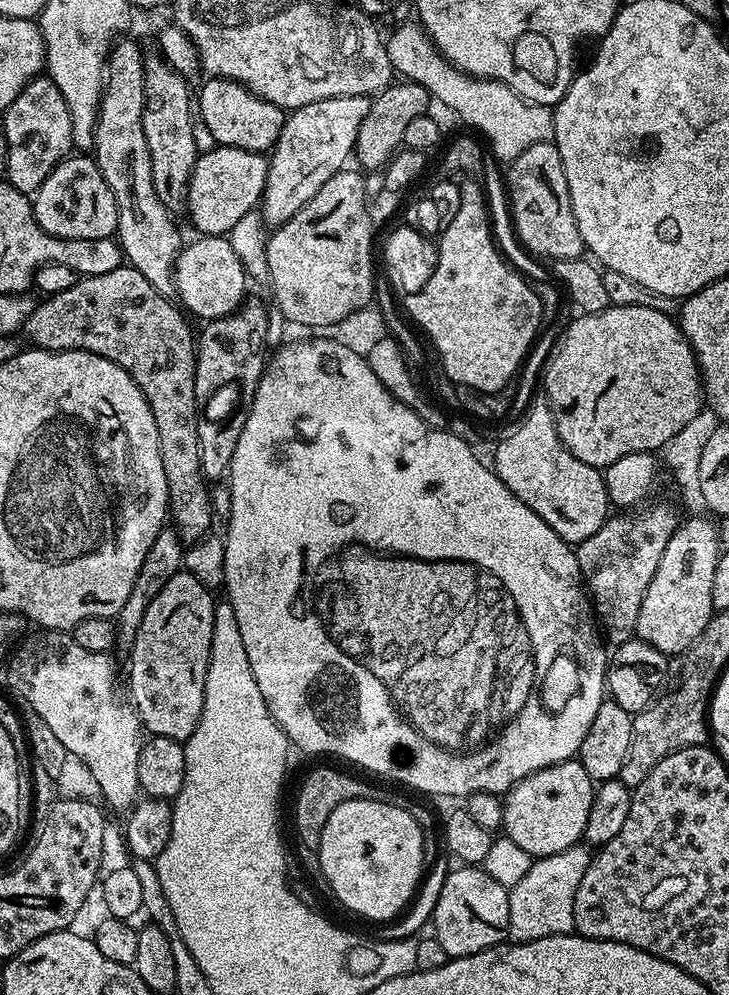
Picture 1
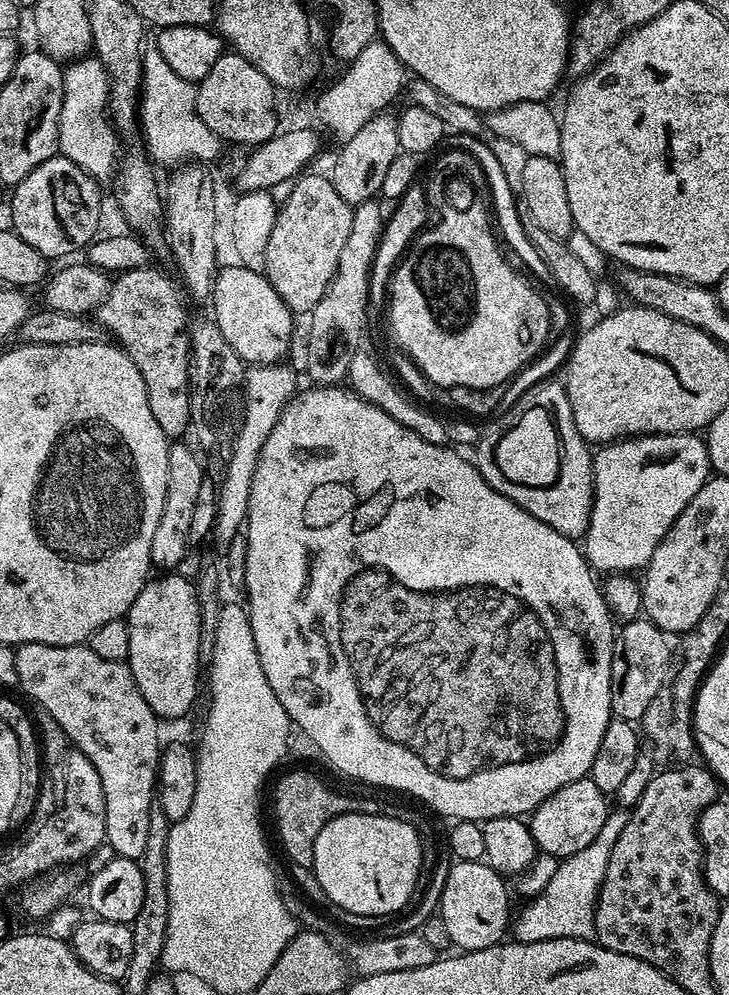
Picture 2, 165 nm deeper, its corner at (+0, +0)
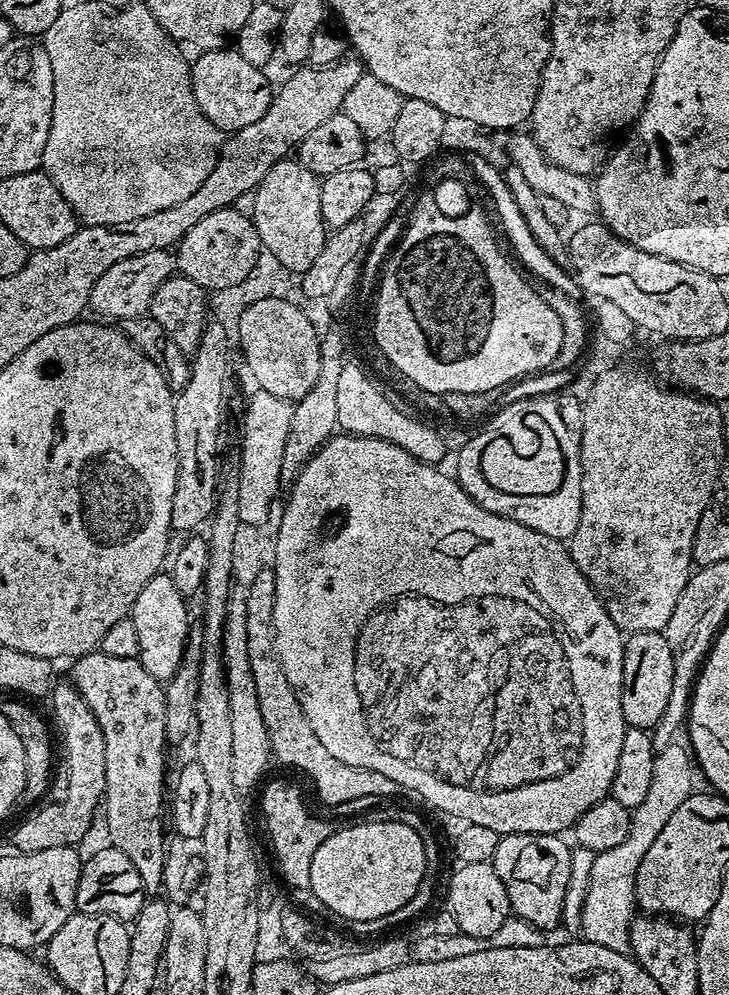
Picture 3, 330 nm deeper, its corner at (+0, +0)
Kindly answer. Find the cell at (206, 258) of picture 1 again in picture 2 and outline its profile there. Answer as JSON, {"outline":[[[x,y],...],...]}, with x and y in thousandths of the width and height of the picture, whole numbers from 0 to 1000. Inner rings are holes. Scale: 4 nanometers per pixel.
{"outline":[[[331,267],[303,268],[296,274],[296,282],[291,288],[288,309],[291,309],[289,317],[296,323],[299,332],[305,332],[310,344],[316,344],[321,356],[326,356],[336,367],[376,366],[391,361],[395,345],[401,342],[403,316],[390,307],[387,299],[381,299],[376,287],[370,287],[366,277]]]}

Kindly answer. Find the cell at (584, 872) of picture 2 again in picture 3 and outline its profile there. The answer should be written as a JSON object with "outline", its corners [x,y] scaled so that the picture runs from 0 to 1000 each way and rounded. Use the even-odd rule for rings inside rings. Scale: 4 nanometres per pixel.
{"outline":[[[923,746],[897,762],[897,782],[892,782],[892,794],[886,798],[886,806],[881,810],[866,813],[867,832],[842,850],[842,854],[819,856],[811,861],[812,869],[807,872],[807,893],[801,896],[801,914],[796,917],[794,940],[820,951],[831,951],[831,955],[842,955],[855,961],[866,958],[864,931],[872,913],[872,879],[875,870],[881,870],[881,862],[886,862],[886,854],[892,854],[897,842],[914,830],[914,825],[947,802],[952,795],[949,783],[957,780],[952,771],[952,760],[933,746]]]}

